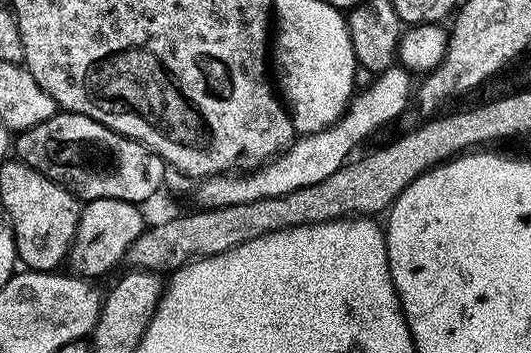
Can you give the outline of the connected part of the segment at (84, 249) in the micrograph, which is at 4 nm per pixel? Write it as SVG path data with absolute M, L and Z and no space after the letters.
M98 199L89 201L81 208L80 222L68 249L67 264L73 274L87 279L97 279L103 273L108 273L119 261L128 256L130 243L146 232L144 217L140 214L141 206L130 201L118 199Z

